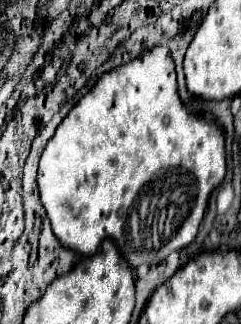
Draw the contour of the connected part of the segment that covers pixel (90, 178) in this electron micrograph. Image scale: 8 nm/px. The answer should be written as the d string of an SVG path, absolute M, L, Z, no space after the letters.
M157 46L105 72L71 108L41 152L37 190L51 230L65 248L93 256L109 236L125 260L137 268L141 264L161 264L167 254L195 240L209 196L223 182L225 172L225 136L221 128L215 120L205 120L187 110L177 94L171 54L165 46Z

